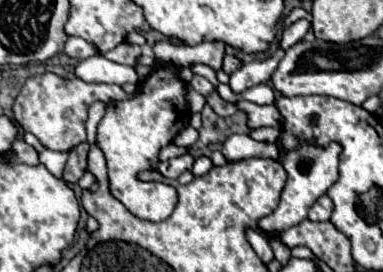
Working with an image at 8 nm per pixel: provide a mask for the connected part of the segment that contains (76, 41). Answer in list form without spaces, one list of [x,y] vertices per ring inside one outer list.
[[[70,38],[66,44],[64,44],[64,52],[72,58],[78,58],[78,60],[84,60],[84,58],[90,58],[90,56],[96,56],[98,50],[94,44],[88,44],[84,38]]]

